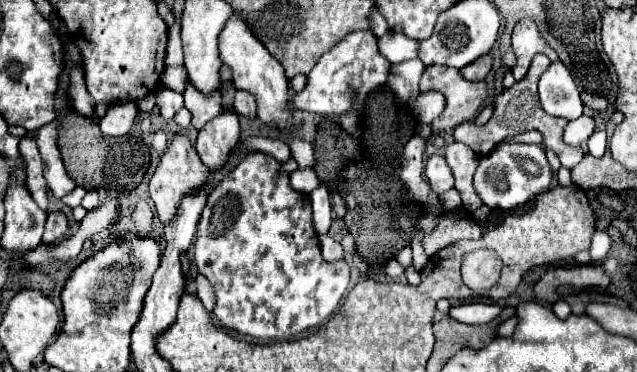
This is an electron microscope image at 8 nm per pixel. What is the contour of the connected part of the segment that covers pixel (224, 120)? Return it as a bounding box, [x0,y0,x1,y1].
[196,111,240,169]

